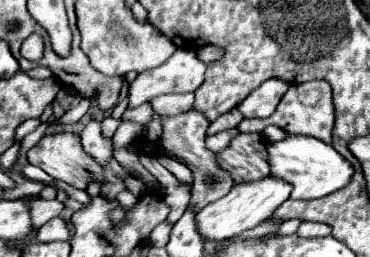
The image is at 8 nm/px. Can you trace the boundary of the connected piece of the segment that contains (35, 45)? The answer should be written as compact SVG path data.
M30 35L24 43L22 43L22 57L30 59L30 61L38 61L42 57L44 51L44 43L40 35Z

